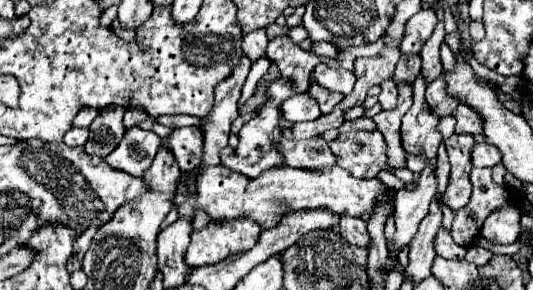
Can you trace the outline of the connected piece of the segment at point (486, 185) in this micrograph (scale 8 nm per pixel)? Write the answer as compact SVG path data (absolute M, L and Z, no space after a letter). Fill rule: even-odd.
M472 168L472 200L456 212L452 222L452 238L456 244L470 246L478 234L486 216L502 206L502 188L490 178L490 168Z

